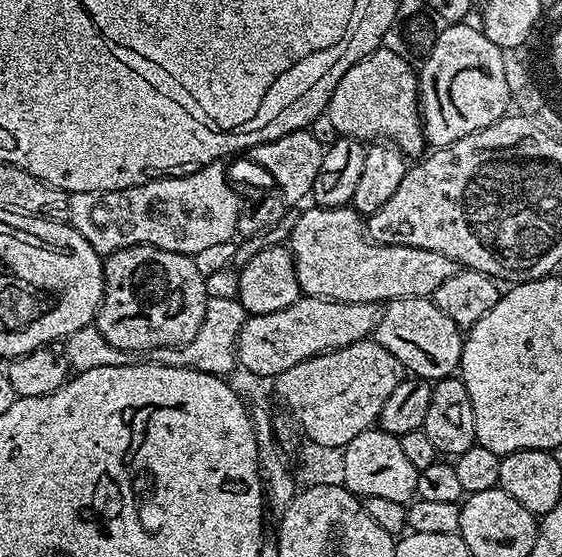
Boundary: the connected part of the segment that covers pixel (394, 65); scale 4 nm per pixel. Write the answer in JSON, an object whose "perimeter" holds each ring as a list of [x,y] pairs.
{"perimeter":[[[389,48],[376,49],[342,73],[329,100],[327,116],[342,137],[353,137],[362,143],[385,138],[400,147],[402,153],[417,159],[427,149],[425,127],[421,123],[419,73],[409,66],[407,58]]]}

